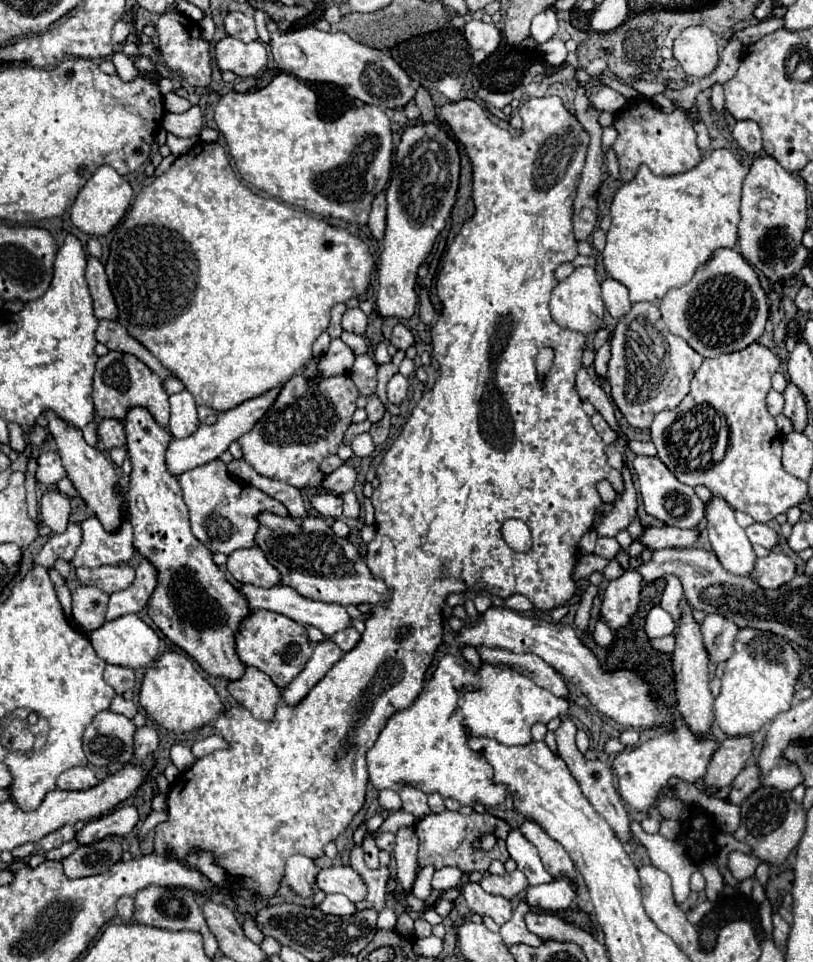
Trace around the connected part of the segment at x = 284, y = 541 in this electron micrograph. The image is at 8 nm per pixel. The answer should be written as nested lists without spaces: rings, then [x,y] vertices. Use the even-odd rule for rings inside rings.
[[[261,514],[259,516],[259,532],[255,536],[257,546],[265,552],[267,560],[281,572],[283,584],[295,588],[299,594],[321,600],[321,602],[337,602],[343,606],[349,604],[381,604],[391,598],[391,590],[385,580],[371,574],[365,564],[365,558],[357,552],[357,548],[347,540],[339,538],[331,526],[319,516],[293,518],[293,516],[277,516],[277,514]],[[341,564],[353,564],[353,570],[343,570]]]

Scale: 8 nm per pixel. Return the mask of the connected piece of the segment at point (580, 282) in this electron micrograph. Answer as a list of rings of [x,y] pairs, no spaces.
[[[579,266],[573,270],[571,276],[561,280],[551,292],[549,310],[551,310],[553,320],[563,328],[569,328],[569,330],[575,330],[581,334],[589,334],[589,332],[599,330],[603,326],[605,306],[601,300],[601,286],[597,282],[595,270],[591,266]]]

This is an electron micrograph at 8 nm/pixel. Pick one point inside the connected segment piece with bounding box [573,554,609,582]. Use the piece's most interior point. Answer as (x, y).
(588, 563)

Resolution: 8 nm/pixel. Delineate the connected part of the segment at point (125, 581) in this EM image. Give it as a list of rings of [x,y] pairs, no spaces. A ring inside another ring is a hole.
[[[127,564],[99,566],[99,568],[77,568],[77,578],[85,586],[97,586],[107,594],[127,588],[133,582],[135,570]]]

